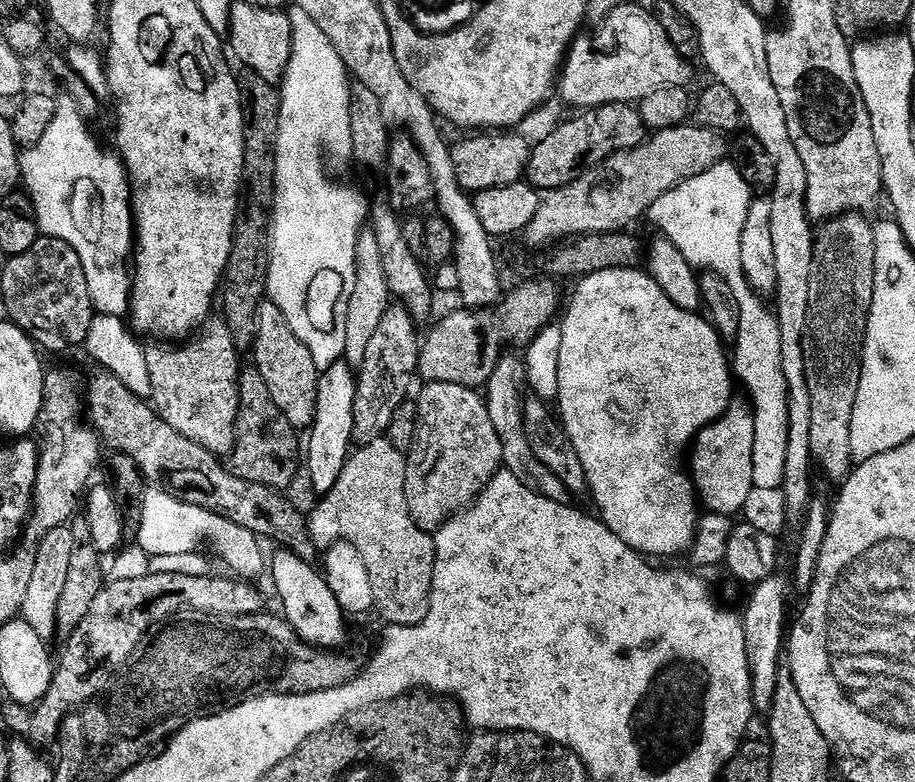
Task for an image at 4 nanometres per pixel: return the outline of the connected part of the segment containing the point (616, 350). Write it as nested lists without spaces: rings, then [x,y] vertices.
[[[634,268],[602,270],[598,274],[583,277],[577,284],[580,285],[577,286],[576,293],[568,304],[568,313],[560,324],[562,350],[558,350],[558,394],[555,403],[560,404],[558,419],[564,425],[564,433],[574,446],[574,450],[578,450],[578,458],[586,470],[588,492],[596,503],[595,511],[604,525],[614,534],[618,534],[622,542],[626,542],[626,546],[630,546],[645,557],[676,556],[679,552],[687,553],[691,549],[693,538],[696,537],[698,497],[696,489],[692,486],[692,477],[686,471],[686,453],[695,441],[696,433],[701,432],[706,424],[712,424],[719,416],[726,414],[730,402],[734,399],[734,392],[732,392],[734,372],[730,367],[729,353],[728,356],[724,353],[725,341],[720,339],[716,329],[700,312],[687,312],[674,306],[674,302],[666,298],[666,294],[654,283],[647,271]]]

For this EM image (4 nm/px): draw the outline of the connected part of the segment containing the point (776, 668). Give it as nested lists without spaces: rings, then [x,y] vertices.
[[[777,574],[766,578],[763,582],[755,585],[751,589],[752,597],[748,600],[748,605],[742,608],[742,619],[746,630],[746,658],[750,666],[750,678],[752,679],[752,707],[757,713],[766,714],[772,708],[774,702],[774,690],[778,686],[778,674],[782,667],[782,657],[786,652],[786,625],[788,618],[788,588],[790,592],[790,580]]]

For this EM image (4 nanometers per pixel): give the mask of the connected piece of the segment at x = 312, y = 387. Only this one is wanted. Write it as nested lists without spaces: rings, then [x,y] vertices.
[[[271,302],[261,304],[256,315],[255,352],[254,366],[266,381],[270,398],[274,398],[274,406],[282,410],[286,422],[290,422],[292,428],[311,429],[318,406],[318,382],[321,369],[314,366],[314,358],[310,350],[306,350],[298,334],[290,330],[290,322],[286,322],[286,314],[282,314],[282,310],[278,310],[278,306]]]

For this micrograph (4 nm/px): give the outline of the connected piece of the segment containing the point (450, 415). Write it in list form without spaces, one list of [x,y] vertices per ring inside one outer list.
[[[426,382],[422,387],[415,401],[418,429],[411,450],[405,457],[406,500],[415,525],[424,532],[434,534],[450,517],[471,507],[485,486],[496,476],[503,465],[502,444],[494,429],[494,422],[490,419],[487,401],[479,391],[444,382]]]

